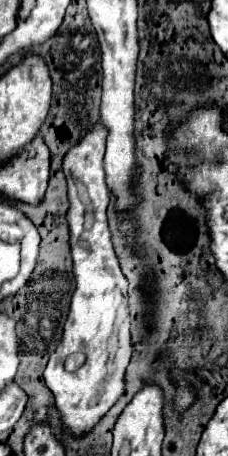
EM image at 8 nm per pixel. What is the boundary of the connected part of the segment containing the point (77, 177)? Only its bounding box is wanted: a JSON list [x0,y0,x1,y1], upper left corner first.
[43,123,133,435]

